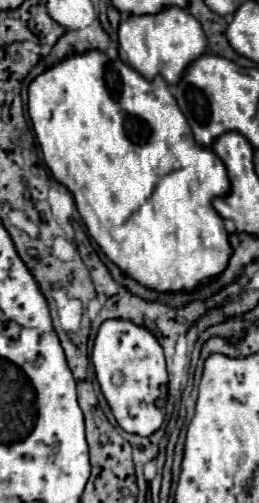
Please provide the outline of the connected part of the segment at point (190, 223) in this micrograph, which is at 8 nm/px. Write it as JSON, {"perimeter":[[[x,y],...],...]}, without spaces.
{"perimeter":[[[106,52],[104,54],[84,54],[84,58],[72,58],[72,62],[56,64],[54,68],[46,70],[30,84],[28,112],[32,118],[34,132],[38,136],[46,166],[50,168],[54,178],[72,192],[78,212],[88,228],[88,234],[96,240],[96,244],[106,254],[106,258],[112,260],[128,278],[140,282],[142,286],[146,286],[150,290],[156,290],[156,292],[182,292],[182,290],[192,292],[194,288],[212,282],[226,270],[228,260],[232,256],[232,246],[228,240],[230,234],[226,232],[220,214],[216,214],[212,200],[218,196],[226,196],[230,190],[230,182],[228,182],[228,176],[226,176],[226,170],[224,170],[224,164],[220,162],[220,158],[216,158],[216,154],[210,148],[202,148],[198,144],[194,146],[192,130],[190,130],[184,114],[176,106],[176,100],[170,94],[168,84],[164,82],[162,76],[156,76],[152,82],[148,82],[136,70],[126,66],[118,56],[110,56]]]}

